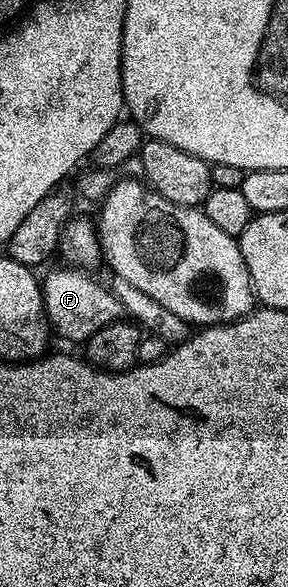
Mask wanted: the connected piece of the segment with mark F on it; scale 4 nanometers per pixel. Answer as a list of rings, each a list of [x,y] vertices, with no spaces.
[[[60,265],[54,271],[43,275],[41,294],[45,296],[45,316],[49,319],[49,326],[65,339],[77,345],[84,344],[103,325],[120,320],[123,312],[119,301],[113,296],[104,282],[96,283],[90,272],[78,269],[72,265]]]

